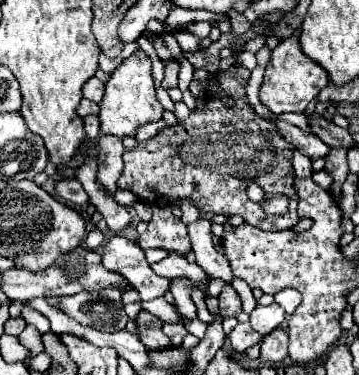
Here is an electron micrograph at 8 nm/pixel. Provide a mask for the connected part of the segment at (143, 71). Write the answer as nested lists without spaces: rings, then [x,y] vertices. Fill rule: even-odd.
[[[136,51],[116,67],[106,83],[106,93],[100,103],[100,129],[102,133],[114,133],[118,137],[136,135],[136,129],[150,121],[162,119],[162,105],[156,99],[154,79],[152,79],[152,63],[144,51]]]

